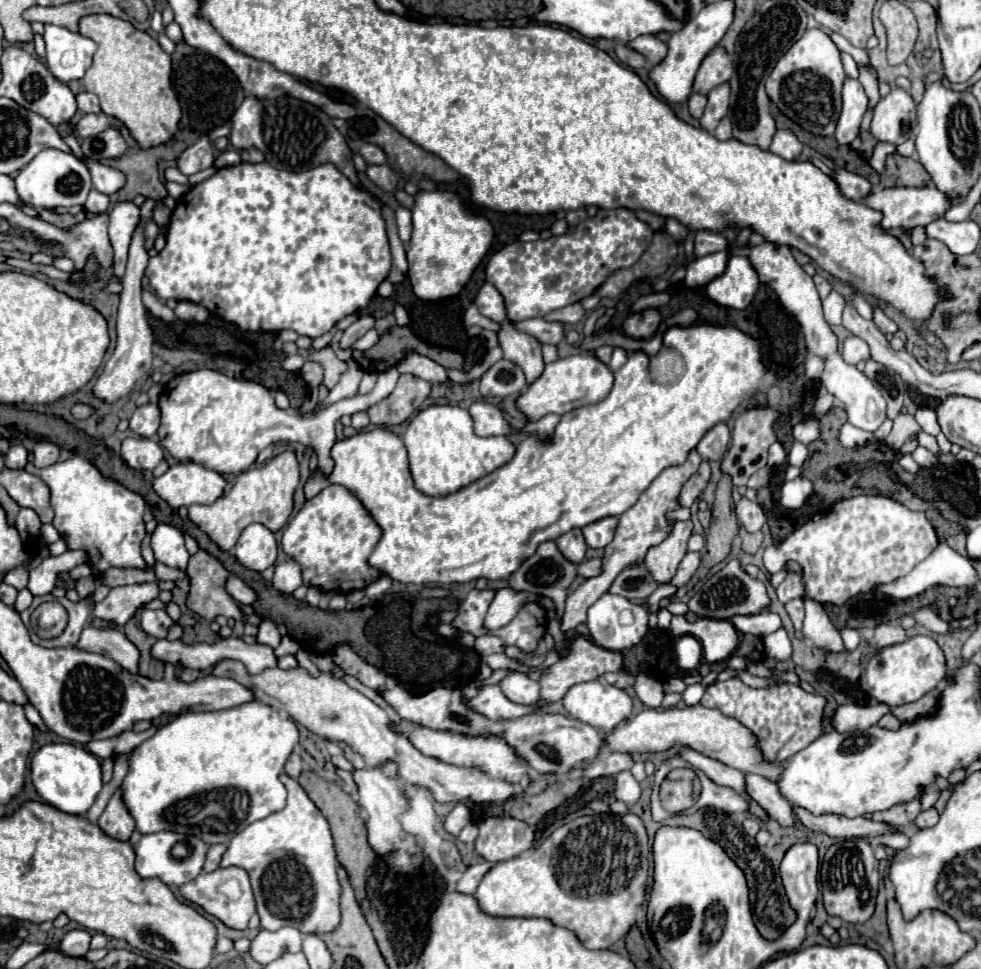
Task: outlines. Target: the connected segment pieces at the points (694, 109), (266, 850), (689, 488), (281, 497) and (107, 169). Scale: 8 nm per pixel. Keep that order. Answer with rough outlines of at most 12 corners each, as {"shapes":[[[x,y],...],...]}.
{"shapes":[[[692,94],[688,100],[690,114],[700,120],[708,98]],[[282,774],[286,808],[236,834],[260,924],[334,932],[341,886],[326,818]],[[702,460],[698,472],[688,478],[680,506],[690,508],[710,480],[710,466]],[[296,454],[240,472],[188,518],[222,550],[254,522],[272,532],[292,514]],[[90,164],[94,188],[114,194],[126,184],[124,172]]]}

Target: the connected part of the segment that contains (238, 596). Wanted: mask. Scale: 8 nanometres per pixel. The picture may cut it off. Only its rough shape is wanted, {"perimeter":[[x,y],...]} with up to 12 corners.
{"perimeter":[[238,576],[226,590],[242,606],[256,602],[256,592]]}

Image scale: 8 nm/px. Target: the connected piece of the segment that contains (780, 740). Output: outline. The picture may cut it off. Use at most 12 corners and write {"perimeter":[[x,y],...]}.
{"perimeter":[[710,684],[700,704],[740,720],[766,758],[822,734],[826,700],[796,684]]}

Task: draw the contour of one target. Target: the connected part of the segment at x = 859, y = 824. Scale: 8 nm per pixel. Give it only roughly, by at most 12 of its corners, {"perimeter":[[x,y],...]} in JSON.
{"perimeter":[[792,806],[796,820],[812,832],[836,838],[880,836],[896,830],[870,818],[816,816]]}

